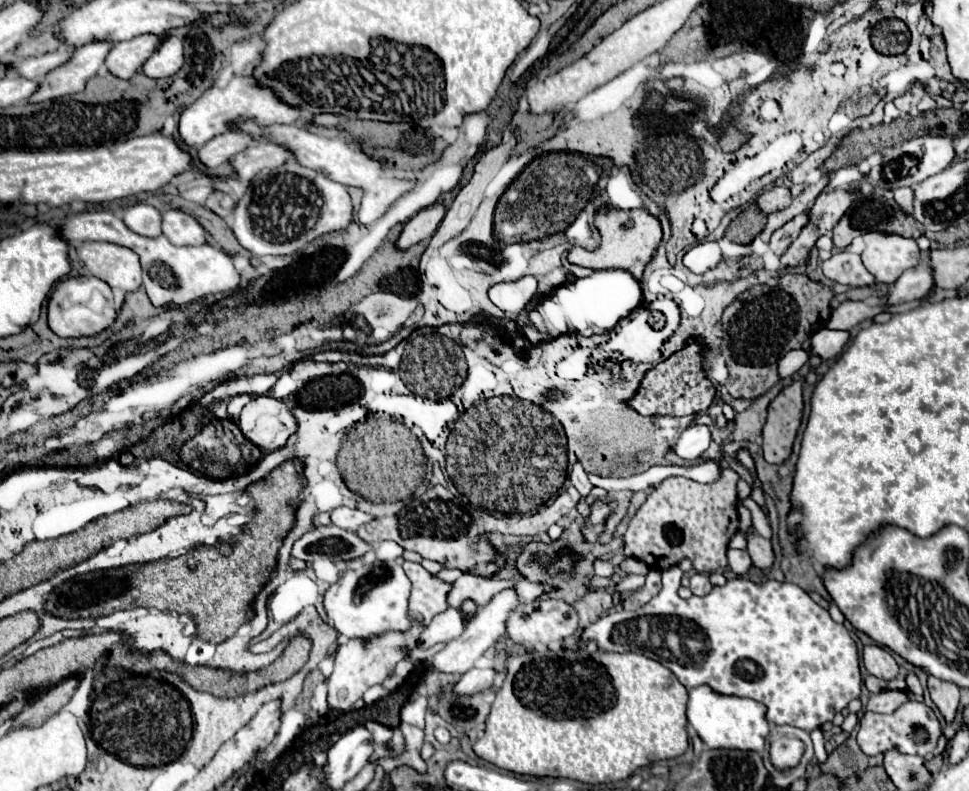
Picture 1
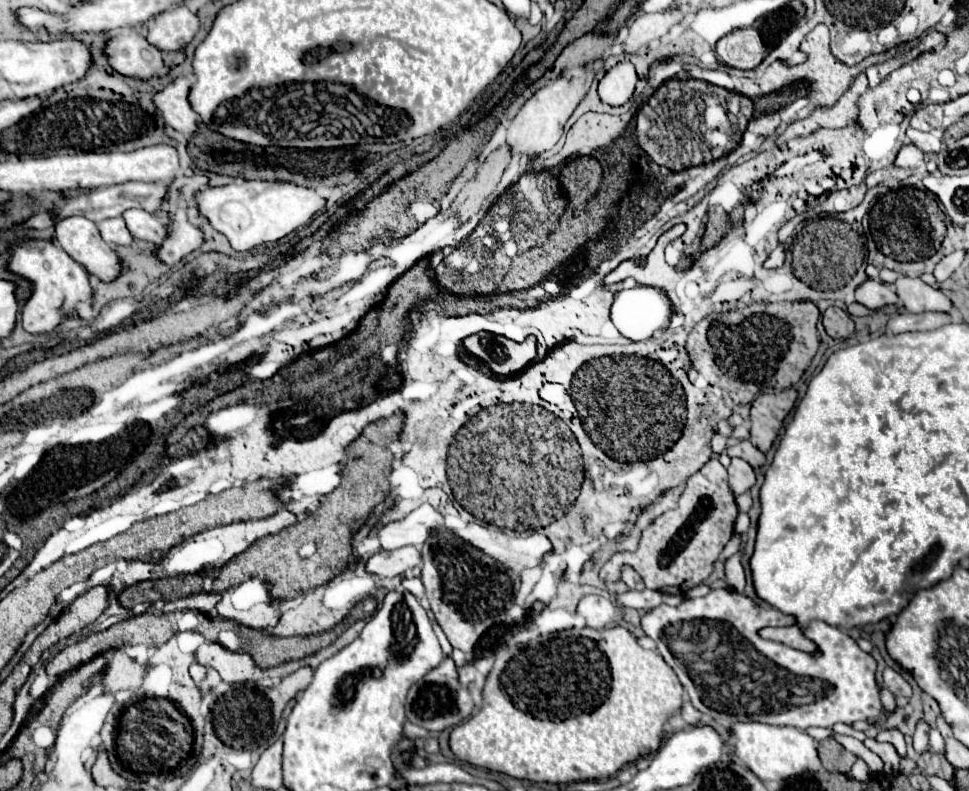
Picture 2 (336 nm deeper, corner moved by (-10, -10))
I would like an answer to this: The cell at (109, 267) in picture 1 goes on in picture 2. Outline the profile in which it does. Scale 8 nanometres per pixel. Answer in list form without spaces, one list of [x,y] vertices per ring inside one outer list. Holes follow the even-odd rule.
[[[85,217],[57,221],[55,241],[93,277],[111,281],[121,273],[121,261],[115,249],[101,239],[97,225]]]

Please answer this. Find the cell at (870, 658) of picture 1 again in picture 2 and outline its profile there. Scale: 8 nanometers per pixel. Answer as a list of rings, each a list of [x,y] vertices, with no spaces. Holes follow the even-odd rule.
[[[885,667],[883,671],[883,683],[885,687],[897,697],[897,695],[903,695],[903,697],[911,697],[911,685],[891,667]]]

